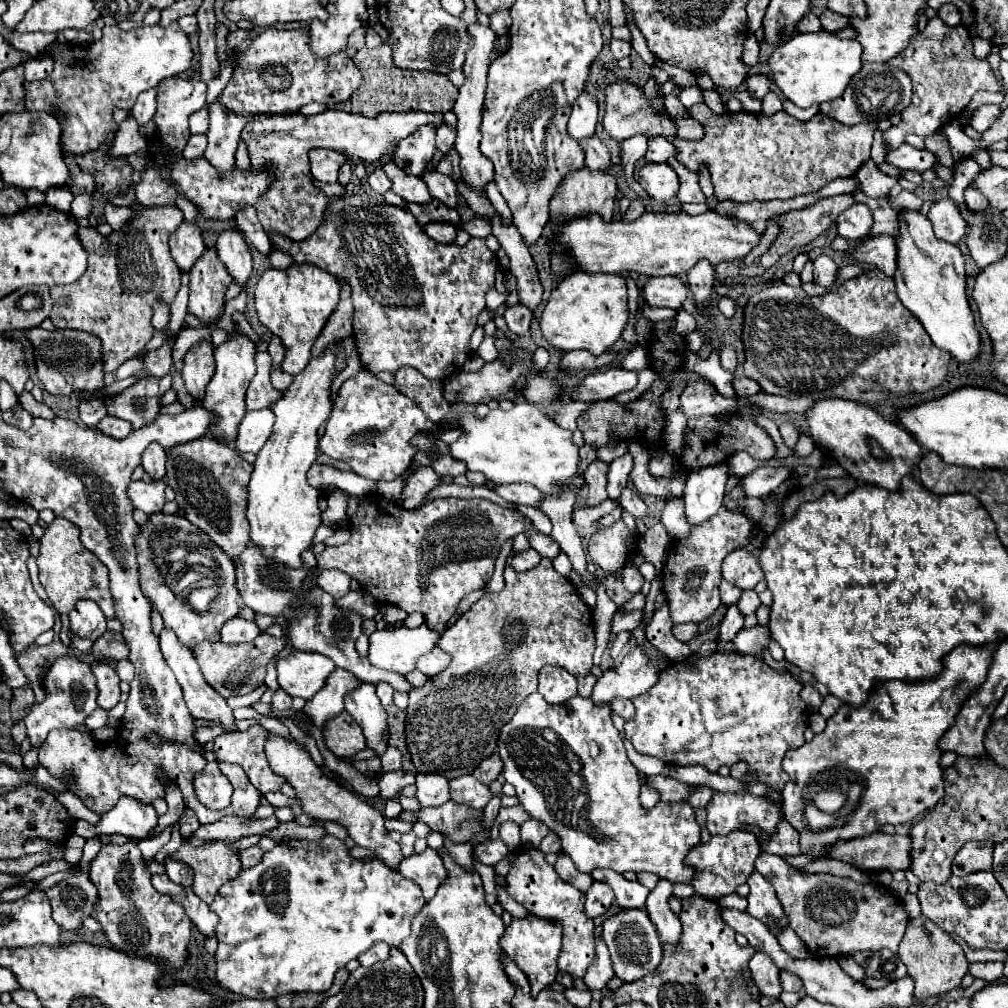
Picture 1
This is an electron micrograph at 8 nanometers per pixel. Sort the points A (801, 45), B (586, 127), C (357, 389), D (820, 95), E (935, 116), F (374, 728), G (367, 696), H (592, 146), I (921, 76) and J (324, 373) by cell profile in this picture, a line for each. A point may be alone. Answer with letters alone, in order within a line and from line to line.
A D
B
C
E I
F G
H
J

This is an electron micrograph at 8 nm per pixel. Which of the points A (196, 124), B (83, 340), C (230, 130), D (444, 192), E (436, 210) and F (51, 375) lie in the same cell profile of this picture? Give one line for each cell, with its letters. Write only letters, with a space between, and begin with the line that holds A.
A
B F
C
D
E

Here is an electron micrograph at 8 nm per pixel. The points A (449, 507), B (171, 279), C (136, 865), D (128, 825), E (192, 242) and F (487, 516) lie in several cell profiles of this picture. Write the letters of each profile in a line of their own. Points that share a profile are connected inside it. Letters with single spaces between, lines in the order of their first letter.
A F
B
C
D
E

